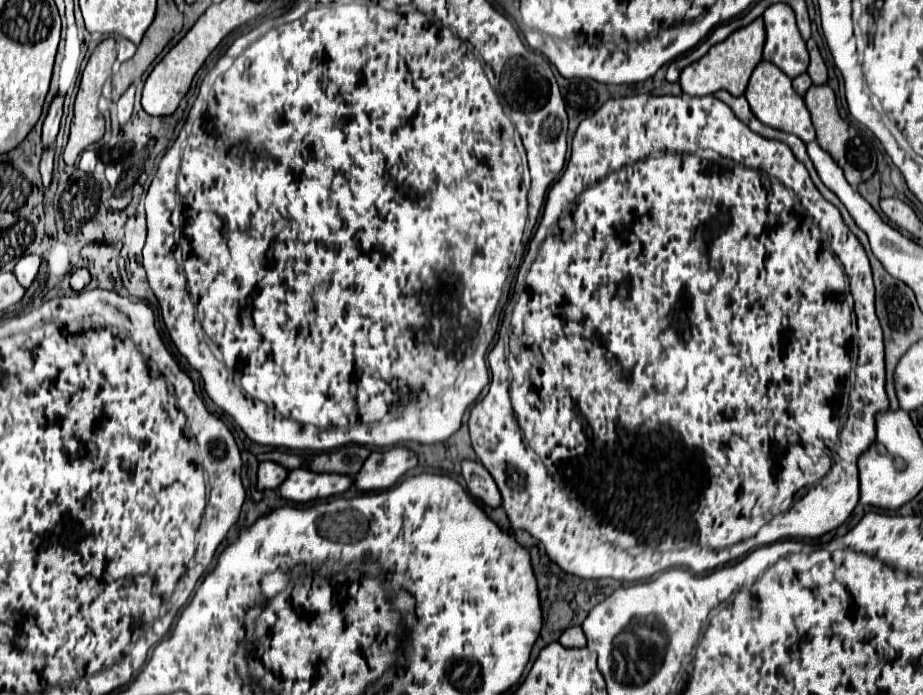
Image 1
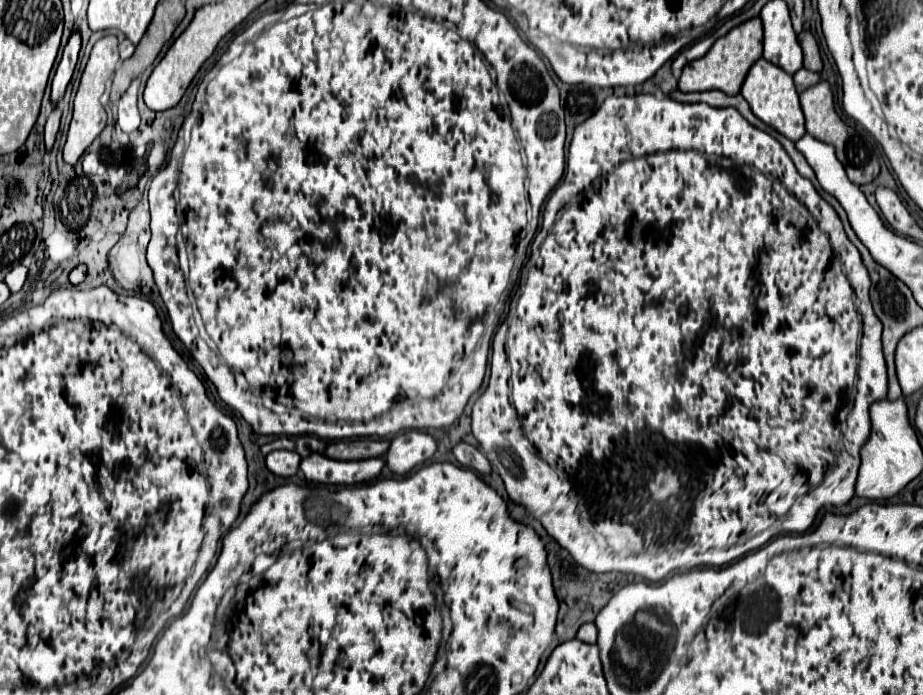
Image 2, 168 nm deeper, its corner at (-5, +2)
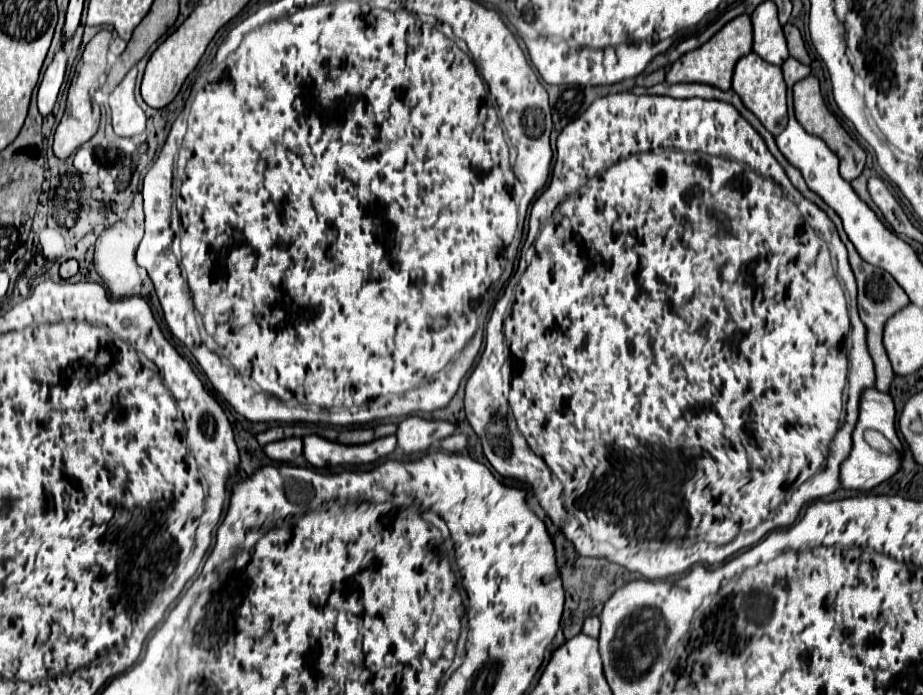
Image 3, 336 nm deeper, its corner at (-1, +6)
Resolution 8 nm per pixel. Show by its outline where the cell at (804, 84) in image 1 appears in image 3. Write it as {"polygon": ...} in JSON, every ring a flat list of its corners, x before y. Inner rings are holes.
{"polygon":[[789,57,789,59,781,65,781,71,783,71,783,77,785,77,787,87,791,89,791,87,795,85,795,81,801,81,803,77,807,77,811,69,809,69,809,65,803,65,803,63,799,63,797,59]]}

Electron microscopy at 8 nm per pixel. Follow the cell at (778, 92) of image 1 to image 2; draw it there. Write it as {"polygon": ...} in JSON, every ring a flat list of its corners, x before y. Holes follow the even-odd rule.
{"polygon":[[759,59,747,73,747,79,741,87,741,95,749,101,753,113,765,121,767,125,775,127,779,133,783,133,785,137,789,137,791,141,799,141,799,137,803,137,807,133,805,129,805,117,801,111,801,103,799,103,799,95,795,91,793,85,793,77,789,73,785,73,783,69,779,69,777,65]]}

